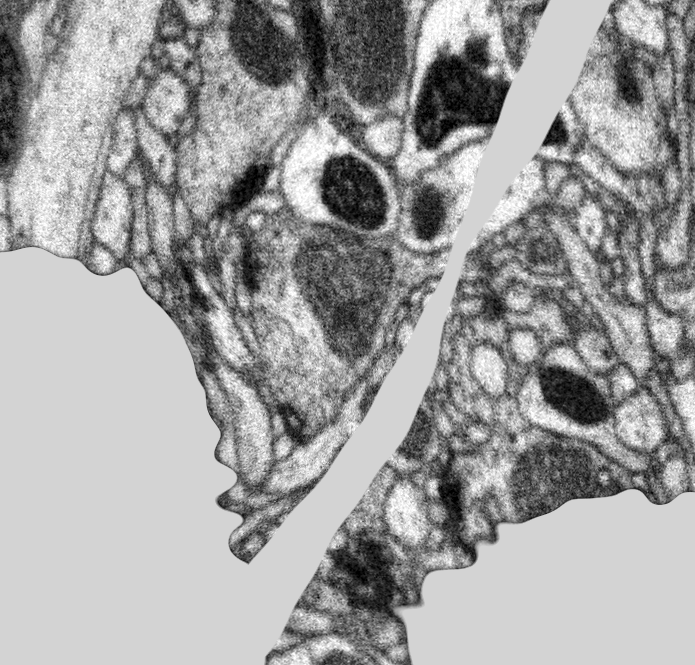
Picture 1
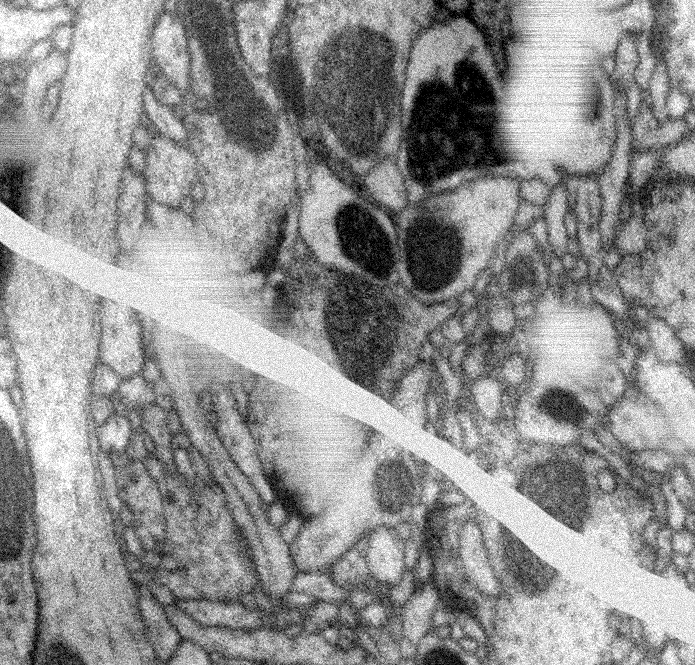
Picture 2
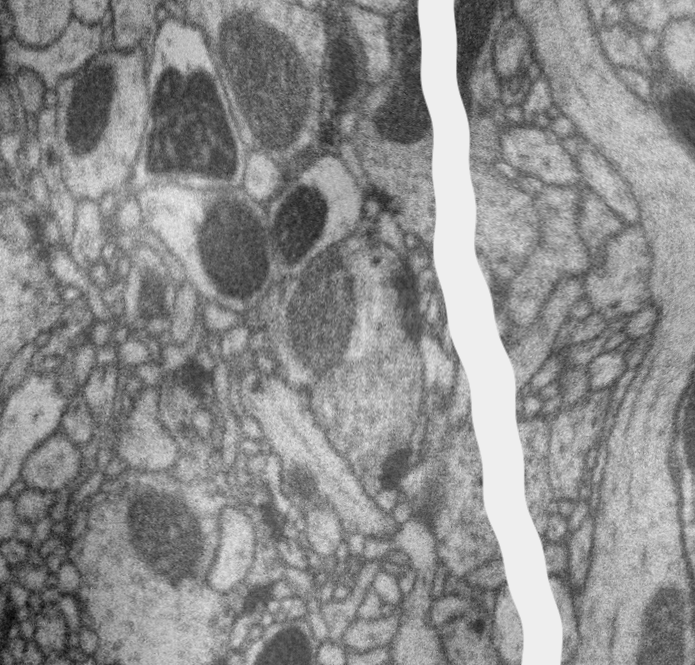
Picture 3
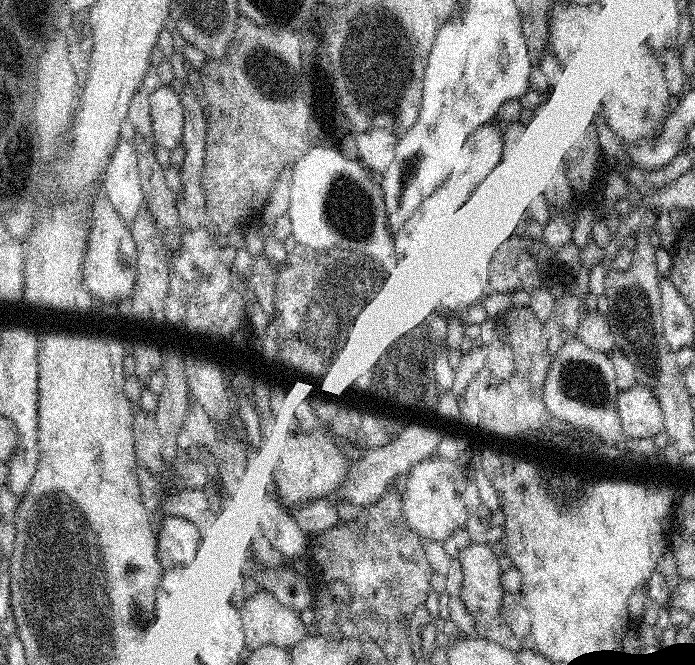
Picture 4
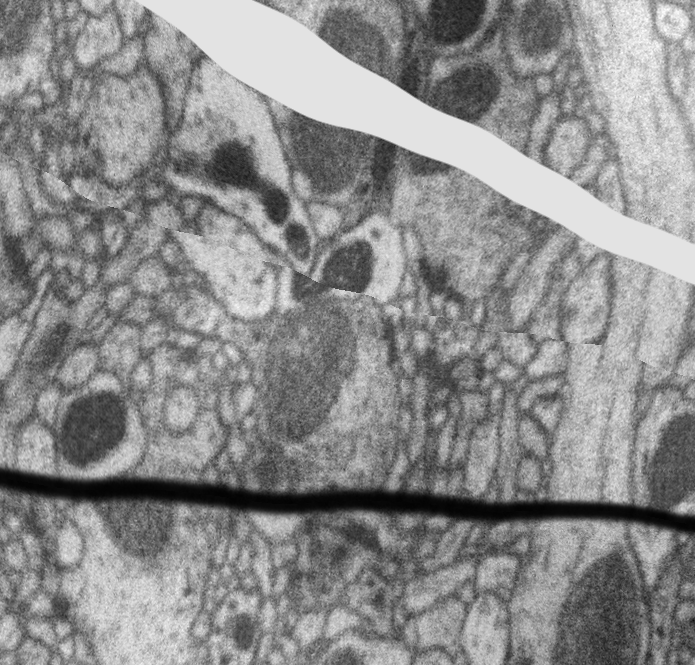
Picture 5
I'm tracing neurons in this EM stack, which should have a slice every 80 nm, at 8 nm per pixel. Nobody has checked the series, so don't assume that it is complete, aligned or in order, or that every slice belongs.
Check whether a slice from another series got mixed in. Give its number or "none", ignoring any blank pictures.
none

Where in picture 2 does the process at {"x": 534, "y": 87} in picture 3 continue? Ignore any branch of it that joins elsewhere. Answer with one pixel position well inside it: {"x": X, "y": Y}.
{"x": 163, "y": 117}

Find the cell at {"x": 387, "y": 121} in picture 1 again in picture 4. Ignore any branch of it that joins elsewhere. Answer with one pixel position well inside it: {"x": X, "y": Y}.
{"x": 377, "y": 147}

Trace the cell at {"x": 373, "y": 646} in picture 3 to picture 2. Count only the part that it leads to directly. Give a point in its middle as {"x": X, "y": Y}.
{"x": 260, "y": 644}

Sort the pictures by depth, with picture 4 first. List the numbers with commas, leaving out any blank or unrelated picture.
4, 5, 1, 2, 3

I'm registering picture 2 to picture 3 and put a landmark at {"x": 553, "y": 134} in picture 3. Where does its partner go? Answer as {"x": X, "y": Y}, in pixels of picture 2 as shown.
{"x": 152, "y": 144}

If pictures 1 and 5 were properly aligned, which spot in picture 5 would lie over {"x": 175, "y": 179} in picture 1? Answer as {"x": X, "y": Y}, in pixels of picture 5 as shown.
{"x": 513, "y": 265}

